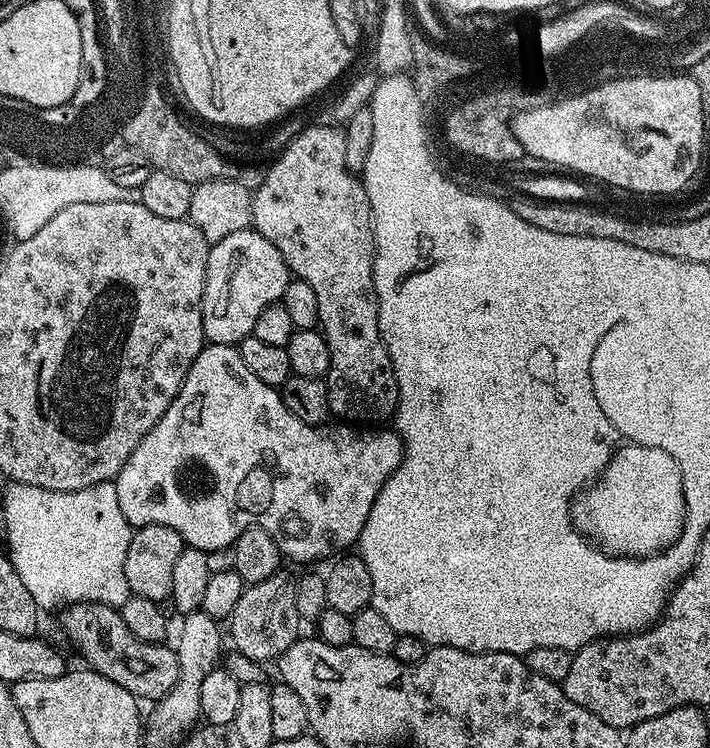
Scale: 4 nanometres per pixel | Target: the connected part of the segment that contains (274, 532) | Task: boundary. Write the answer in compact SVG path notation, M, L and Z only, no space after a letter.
M208 344L200 351L198 358L194 358L180 393L174 398L174 402L170 402L166 414L162 414L162 418L158 418L158 422L146 433L142 442L138 442L134 454L130 454L130 458L116 475L114 483L118 490L118 506L122 506L122 514L126 514L126 522L131 524L133 529L151 524L170 526L178 530L187 547L206 553L235 544L236 539L248 528L265 528L280 547L281 557L287 559L289 556L292 560L320 560L323 556L331 557L333 554L343 553L351 549L348 548L351 544L353 547L359 541L362 526L366 526L366 518L370 518L370 506L374 506L374 498L378 498L382 486L402 462L404 443L395 430L380 432L384 430L361 430L356 426L336 426L340 427L336 429L328 427L301 422L298 414L294 414L286 406L283 395L277 389L266 386L266 382L250 374L246 362L242 362L239 351L233 345Z

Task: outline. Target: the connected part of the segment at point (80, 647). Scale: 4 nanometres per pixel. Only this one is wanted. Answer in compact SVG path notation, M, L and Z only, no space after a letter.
M69 604L60 614L60 628L76 647L77 654L88 663L85 665L110 678L110 682L118 682L118 686L135 696L137 701L157 702L178 682L181 674L175 647L134 638L117 609L105 604Z

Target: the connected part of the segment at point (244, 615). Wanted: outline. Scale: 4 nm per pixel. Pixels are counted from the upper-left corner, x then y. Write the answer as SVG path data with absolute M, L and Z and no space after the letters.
M281 570L262 582L247 585L242 598L238 598L238 606L234 606L230 617L231 647L246 654L246 658L261 662L279 661L280 655L301 635L302 621L298 614L296 580L288 577L286 572Z

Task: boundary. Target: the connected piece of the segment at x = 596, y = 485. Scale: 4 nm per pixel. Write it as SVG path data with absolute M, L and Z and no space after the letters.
M631 442L625 443L611 453L604 471L587 485L573 499L572 524L577 533L589 541L595 542L603 551L614 556L655 556L664 548L671 548L676 539L684 532L684 487L682 486L682 470L666 450L658 446L642 446Z

